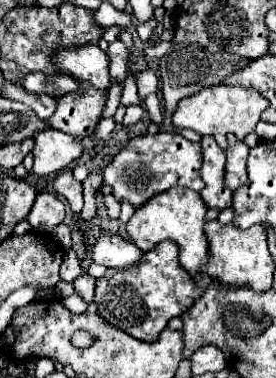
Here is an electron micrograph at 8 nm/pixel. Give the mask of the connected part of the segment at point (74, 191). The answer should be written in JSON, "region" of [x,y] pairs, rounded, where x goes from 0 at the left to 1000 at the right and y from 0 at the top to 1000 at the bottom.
{"region":[[[232,447],[196,474],[196,500],[254,537],[254,548],[261,548],[268,563],[297,558],[297,542],[304,542],[304,484],[268,474],[261,447]]]}

